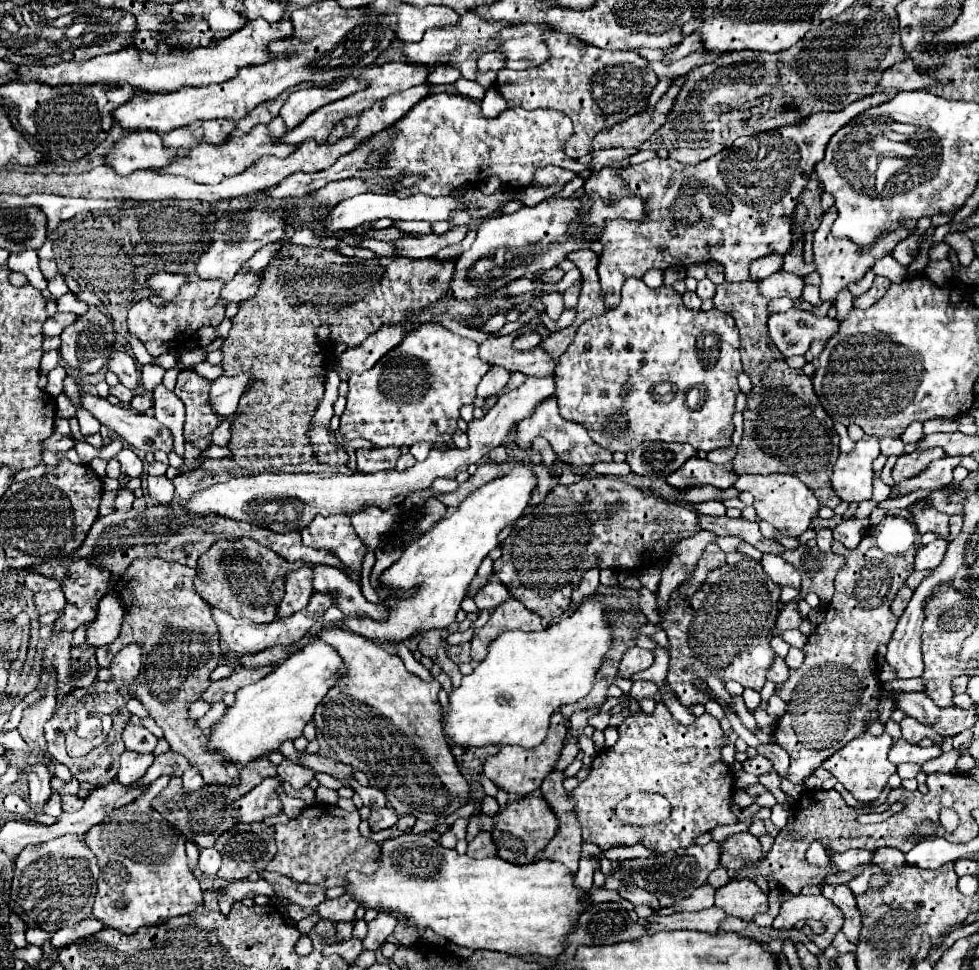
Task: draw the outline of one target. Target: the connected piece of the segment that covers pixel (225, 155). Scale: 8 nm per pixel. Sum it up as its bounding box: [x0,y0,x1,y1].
[171,125,299,183]

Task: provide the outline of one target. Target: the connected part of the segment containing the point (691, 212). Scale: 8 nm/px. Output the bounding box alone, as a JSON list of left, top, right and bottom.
[585,93,887,307]

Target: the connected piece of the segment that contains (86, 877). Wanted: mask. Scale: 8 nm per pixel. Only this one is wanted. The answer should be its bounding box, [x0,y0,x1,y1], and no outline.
[9,835,97,933]

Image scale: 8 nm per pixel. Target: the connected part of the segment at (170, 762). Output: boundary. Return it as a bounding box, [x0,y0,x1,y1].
[137,751,189,785]

